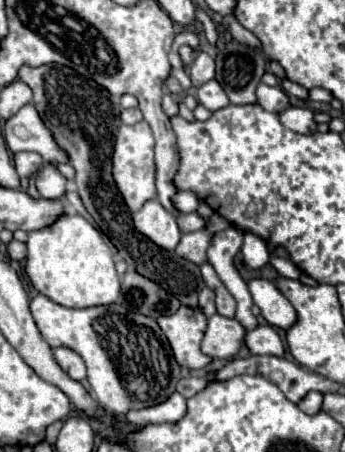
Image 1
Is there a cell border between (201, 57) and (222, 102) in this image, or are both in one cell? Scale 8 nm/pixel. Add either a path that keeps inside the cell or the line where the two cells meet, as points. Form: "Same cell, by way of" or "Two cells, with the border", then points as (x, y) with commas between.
Two cells, with the border (193, 90), (198, 89), (200, 86), (202, 86), (202, 84), (206, 84), (206, 82), (215, 79)

